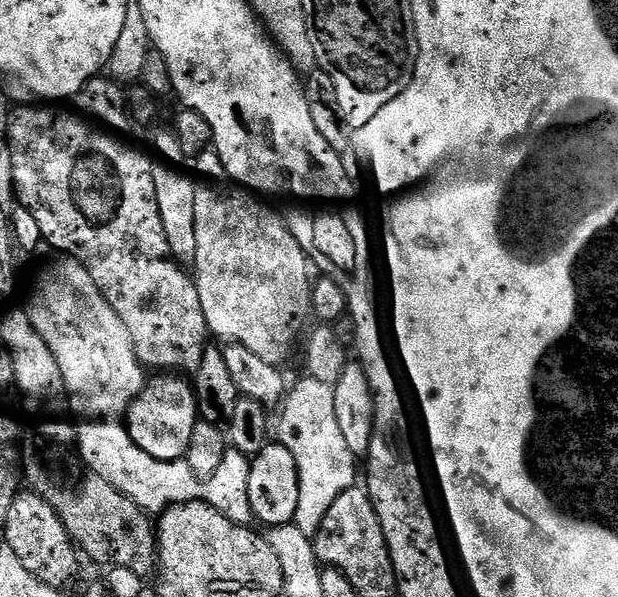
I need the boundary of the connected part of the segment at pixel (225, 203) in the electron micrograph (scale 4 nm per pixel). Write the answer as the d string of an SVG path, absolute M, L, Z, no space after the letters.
M203 184L196 195L196 257L192 273L198 283L201 307L215 338L239 341L248 351L260 355L260 359L282 367L298 336L299 341L303 336L306 320L312 317L312 262L282 217L278 218L268 206L261 205L249 188L229 184Z

